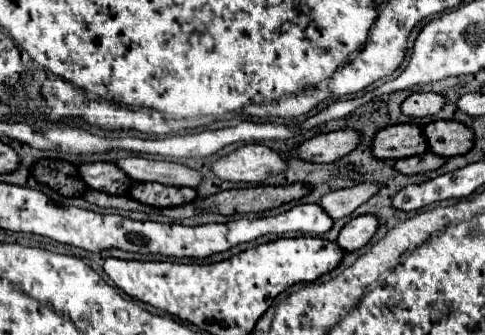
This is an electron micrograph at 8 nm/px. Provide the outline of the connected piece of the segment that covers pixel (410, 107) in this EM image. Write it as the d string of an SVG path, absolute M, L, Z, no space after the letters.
M414 92L402 102L402 112L410 118L422 118L438 114L444 106L444 96L434 92Z

